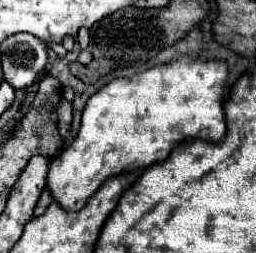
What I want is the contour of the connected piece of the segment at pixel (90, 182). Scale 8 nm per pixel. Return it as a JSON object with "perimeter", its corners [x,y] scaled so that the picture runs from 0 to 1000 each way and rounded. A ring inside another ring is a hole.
{"perimeter":[[[785,225],[691,233],[699,241],[590,265],[504,312],[449,312],[348,383],[324,431],[316,510],[301,542],[262,589],[199,628],[199,660],[184,676],[176,739],[191,747],[215,802],[230,802],[262,834],[309,834],[340,802],[340,787],[410,723],[410,708],[457,700],[473,684],[520,684],[535,668],[566,668],[598,644],[645,636],[668,589],[723,549],[855,557],[879,542],[871,336],[887,312],[887,257],[871,241],[801,241]]]}

